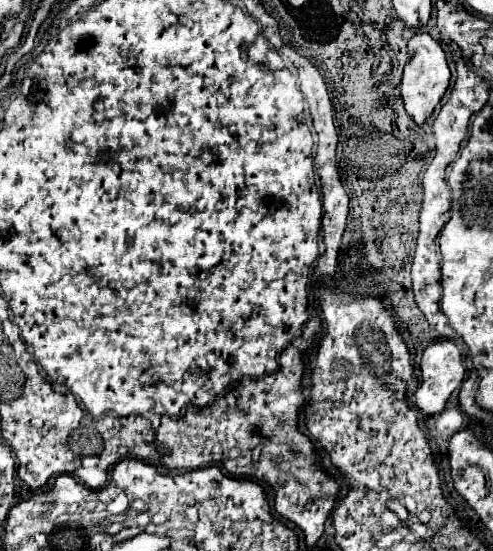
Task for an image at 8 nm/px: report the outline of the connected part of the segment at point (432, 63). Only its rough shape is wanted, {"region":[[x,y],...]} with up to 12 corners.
{"region":[[427,32],[409,40],[401,96],[417,124],[449,86],[441,44]]}

